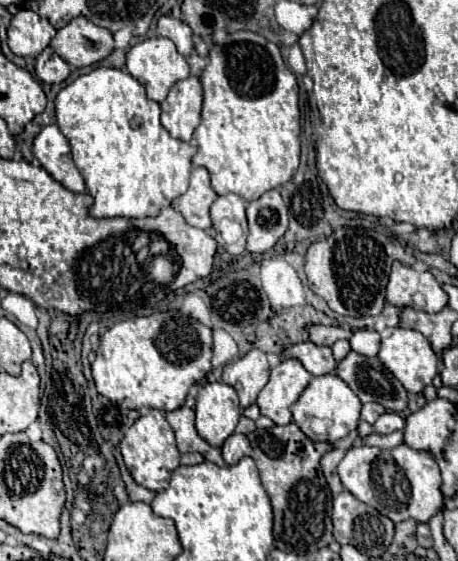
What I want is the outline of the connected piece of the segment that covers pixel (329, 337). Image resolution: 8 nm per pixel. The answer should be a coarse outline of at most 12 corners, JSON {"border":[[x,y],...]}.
{"border":[[308,324],[306,332],[314,344],[332,346],[350,338],[348,326]]}

